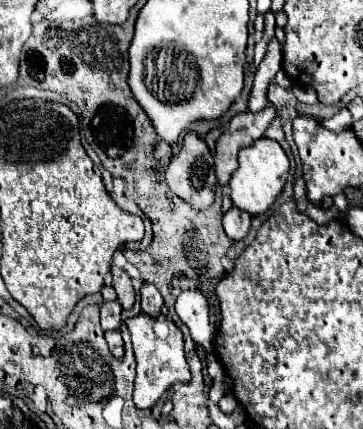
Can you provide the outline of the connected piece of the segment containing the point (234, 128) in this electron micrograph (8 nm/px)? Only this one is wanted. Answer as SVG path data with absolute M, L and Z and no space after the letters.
M272 103L266 105L266 109L258 113L240 113L232 117L228 129L220 135L216 141L216 181L218 185L228 185L232 173L238 169L238 151L242 145L252 145L256 139L260 139L274 119L276 109Z

